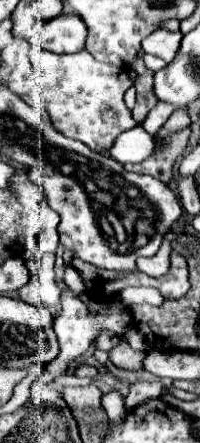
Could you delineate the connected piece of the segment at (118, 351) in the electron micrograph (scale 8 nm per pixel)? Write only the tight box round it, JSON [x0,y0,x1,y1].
[109,335,145,371]

